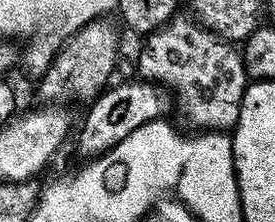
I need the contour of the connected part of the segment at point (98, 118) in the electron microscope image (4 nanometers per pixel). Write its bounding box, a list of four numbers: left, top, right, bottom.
[77,79,170,159]

